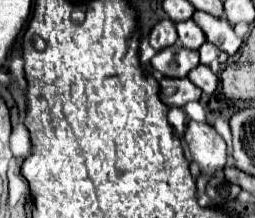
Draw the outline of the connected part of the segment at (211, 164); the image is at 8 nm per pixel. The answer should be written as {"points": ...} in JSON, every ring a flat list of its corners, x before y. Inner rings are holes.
{"points":[[189,121,183,141,187,143,193,161,201,167,201,173,221,171,225,167,227,145,209,123]]}

